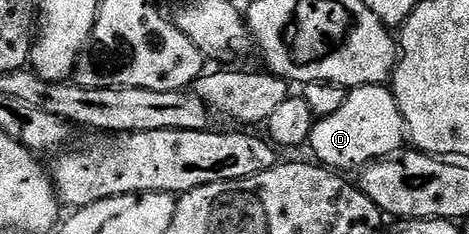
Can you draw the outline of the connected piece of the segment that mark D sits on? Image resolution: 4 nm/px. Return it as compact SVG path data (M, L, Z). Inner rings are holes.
M368 85L349 90L343 107L339 107L335 115L320 118L314 124L307 145L313 148L314 155L318 157L314 158L322 166L334 171L346 171L400 154L401 144L406 144L406 141L405 120L393 97L392 88Z

